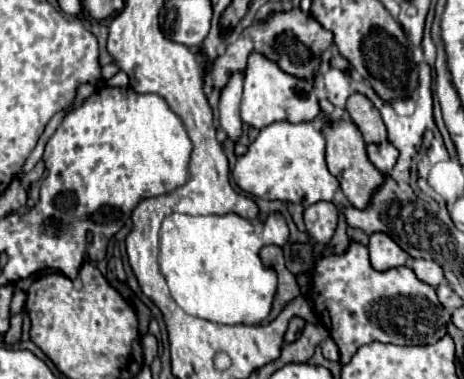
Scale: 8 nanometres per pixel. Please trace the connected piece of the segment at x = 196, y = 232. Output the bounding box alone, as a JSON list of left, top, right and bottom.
[159,213,289,325]

